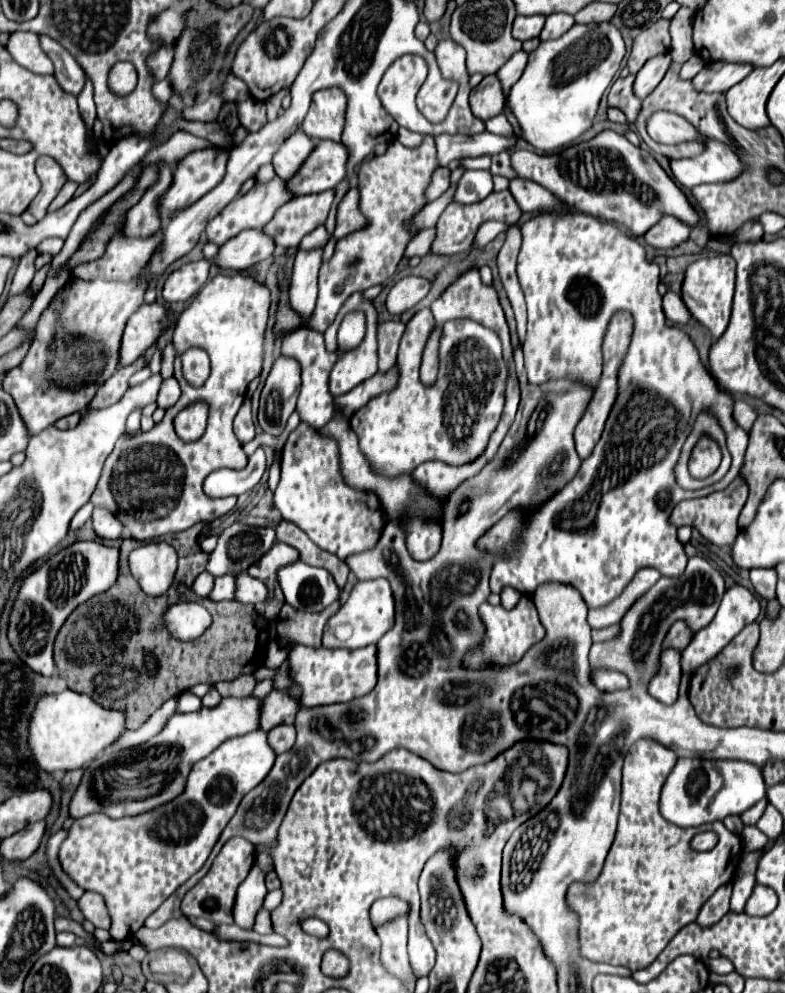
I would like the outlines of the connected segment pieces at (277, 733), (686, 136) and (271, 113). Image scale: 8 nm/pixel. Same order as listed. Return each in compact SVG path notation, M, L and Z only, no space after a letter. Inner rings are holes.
M276 726L272 732L268 732L268 744L276 754L288 752L296 740L294 726Z
M656 112L648 120L648 134L658 142L682 142L702 138L686 118L670 112Z
M287 87L282 89L280 92L271 96L265 103L266 103L266 111L267 111L267 119L269 122L275 120L277 116L277 112L281 109L281 104L284 96L290 94L290 88Z

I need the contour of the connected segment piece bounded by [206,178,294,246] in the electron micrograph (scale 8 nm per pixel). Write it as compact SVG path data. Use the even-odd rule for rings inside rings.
M280 178L270 180L268 184L256 184L250 192L246 192L244 196L238 196L236 200L232 200L216 218L212 218L206 226L206 236L210 242L214 244L224 244L226 240L230 240L232 236L236 236L242 230L250 230L250 228L264 228L268 224L268 220L272 220L276 208L280 208L280 204L286 204L288 200L292 200L294 196L288 194L286 190L286 182Z

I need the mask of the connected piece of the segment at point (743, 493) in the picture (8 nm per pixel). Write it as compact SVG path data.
M738 476L728 488L724 488L720 492L714 492L714 494L704 496L704 498L694 498L694 500L680 502L672 512L672 522L676 526L696 528L708 542L712 542L716 546L732 546L736 542L738 532L740 532L738 516L740 516L740 510L746 504L746 498L748 498L748 486Z

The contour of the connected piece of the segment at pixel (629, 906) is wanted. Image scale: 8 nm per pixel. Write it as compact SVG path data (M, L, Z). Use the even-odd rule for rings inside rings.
M652 738L636 740L624 758L616 838L604 872L600 880L588 886L572 884L566 896L568 905L579 917L580 953L584 958L638 970L656 960L664 946L686 924L696 920L702 926L710 926L730 910L732 888L724 884L728 884L738 870L744 850L742 840L722 822L700 828L680 828L660 816L660 788L676 766L676 760L674 750ZM704 830L718 832L720 840L710 852L696 852L690 848L690 840ZM616 888L628 888L628 892L620 896Z

